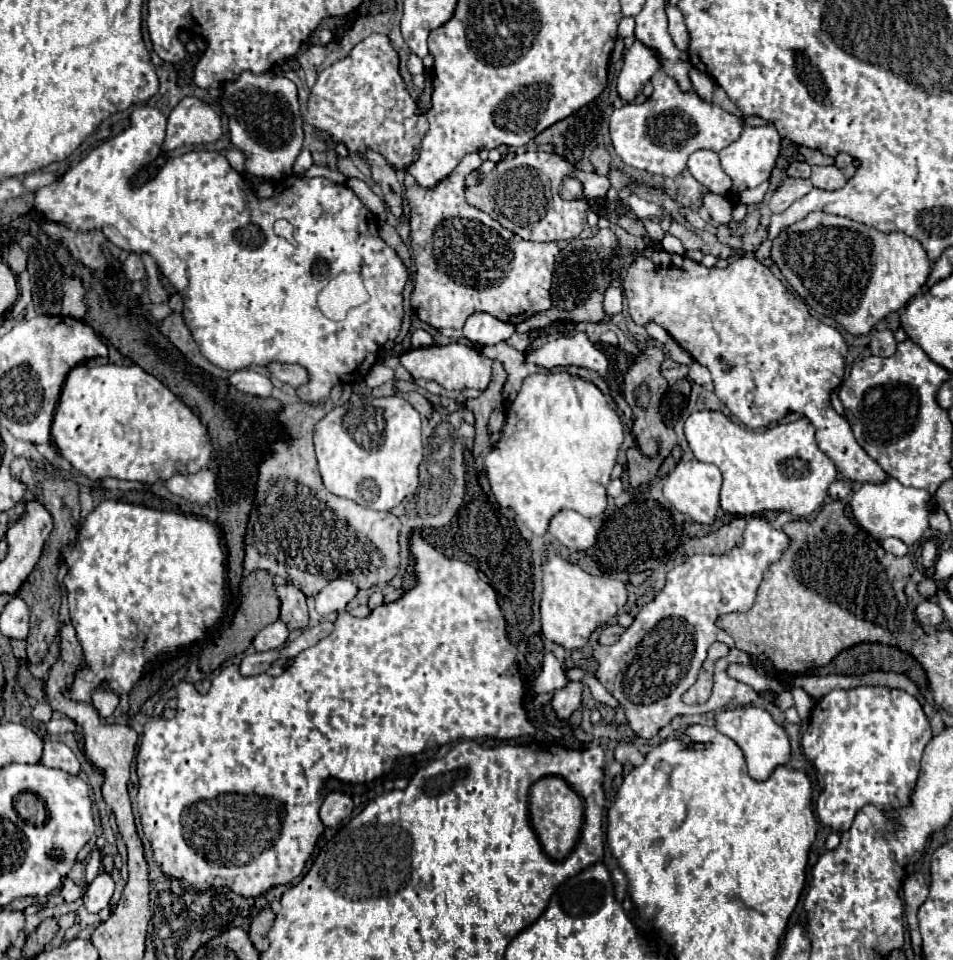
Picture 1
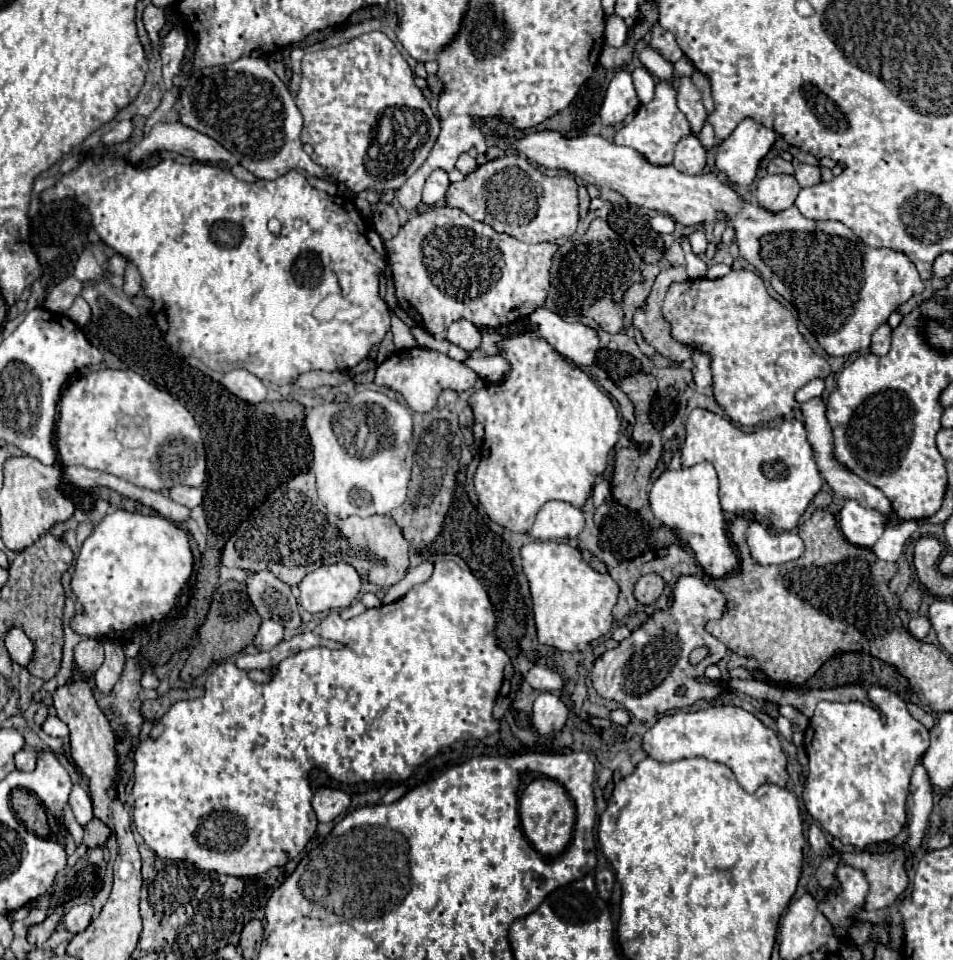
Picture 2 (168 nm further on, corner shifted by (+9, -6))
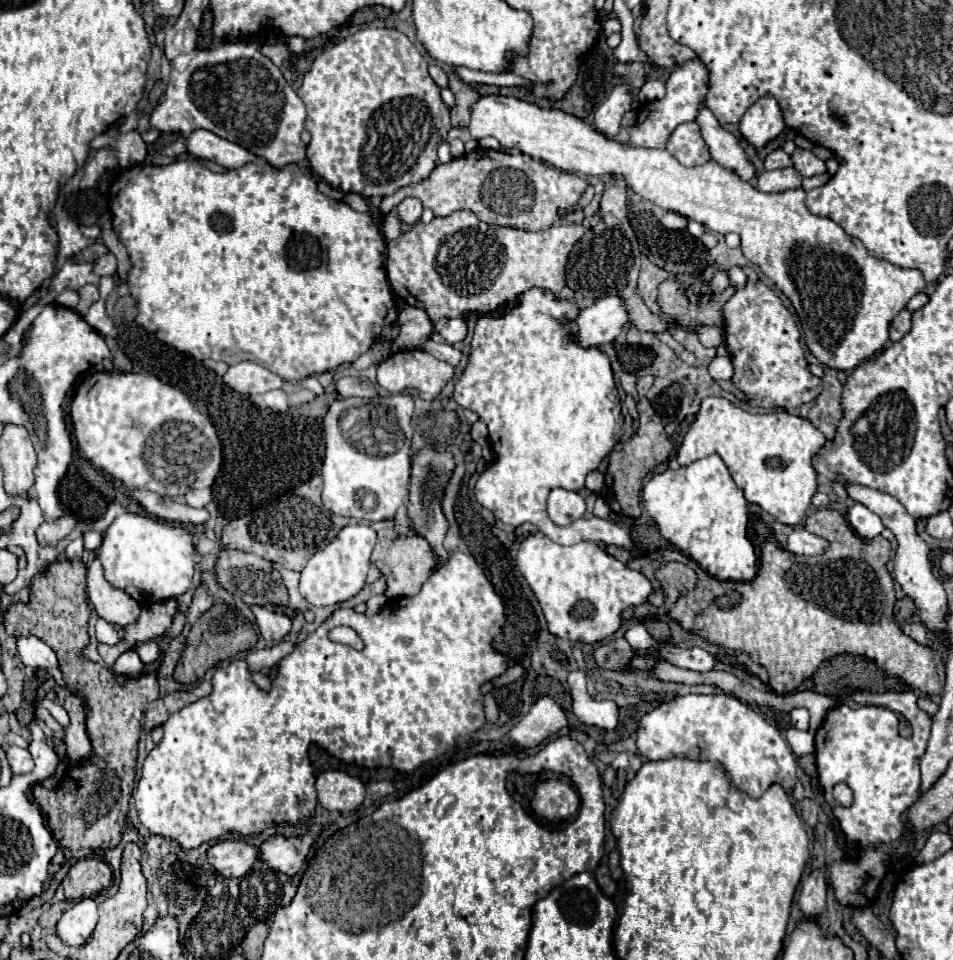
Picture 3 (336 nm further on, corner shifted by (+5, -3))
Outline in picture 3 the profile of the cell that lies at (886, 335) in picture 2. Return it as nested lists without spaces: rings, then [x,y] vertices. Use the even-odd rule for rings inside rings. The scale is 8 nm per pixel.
[[[902,310],[890,324],[890,340],[898,342],[910,330],[910,312]]]

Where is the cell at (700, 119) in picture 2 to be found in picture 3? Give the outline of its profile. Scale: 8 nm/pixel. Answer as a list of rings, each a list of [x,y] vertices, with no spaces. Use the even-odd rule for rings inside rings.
[[[706,104],[700,106],[696,124],[700,126],[700,134],[706,146],[710,148],[712,160],[736,172],[742,180],[750,180],[754,176],[754,166],[750,164],[750,158],[744,154],[738,140],[718,124],[718,120],[714,118],[714,114],[708,110]]]

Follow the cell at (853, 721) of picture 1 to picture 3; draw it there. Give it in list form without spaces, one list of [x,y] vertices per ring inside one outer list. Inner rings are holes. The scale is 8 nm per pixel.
[[[886,692],[886,698],[894,698],[894,708],[872,704],[848,708],[846,704],[840,704],[828,712],[822,726],[816,730],[816,770],[824,800],[830,804],[846,838],[858,842],[860,846],[900,840],[904,832],[900,814],[918,798],[918,760],[926,752],[930,738],[932,720],[918,708],[914,692]],[[888,710],[906,722],[910,736],[902,736],[898,726],[888,722]],[[840,782],[848,784],[848,788],[854,792],[852,806],[848,808],[840,806],[832,794],[834,786]]]

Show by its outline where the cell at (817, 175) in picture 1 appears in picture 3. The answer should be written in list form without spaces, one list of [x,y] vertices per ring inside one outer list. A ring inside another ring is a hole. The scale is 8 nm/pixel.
[[[796,148],[796,152],[792,154],[792,162],[794,168],[804,176],[804,178],[812,178],[818,174],[826,172],[826,164],[824,160],[820,160],[816,154],[812,154],[810,150],[800,150]]]

